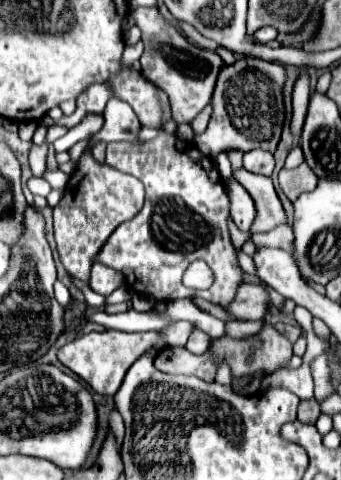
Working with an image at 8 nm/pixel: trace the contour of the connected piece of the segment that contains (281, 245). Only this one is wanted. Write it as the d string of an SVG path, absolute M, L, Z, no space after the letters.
M280 225L268 233L260 233L260 235L254 235L254 245L256 247L276 247L276 249L284 249L288 251L292 257L294 257L294 249L292 249L292 229L290 225Z

